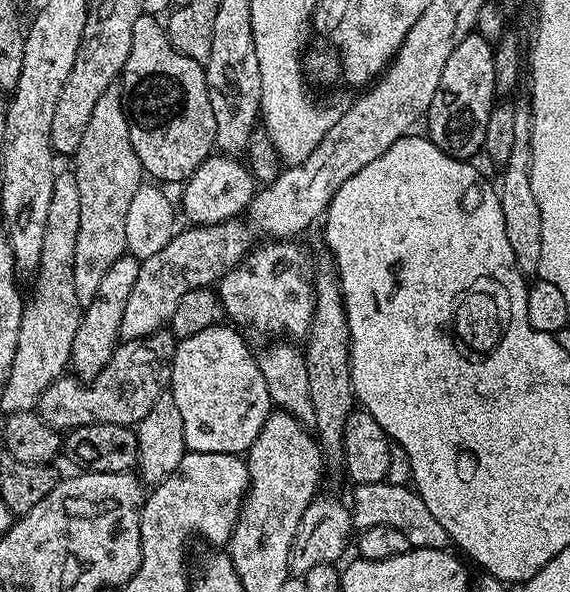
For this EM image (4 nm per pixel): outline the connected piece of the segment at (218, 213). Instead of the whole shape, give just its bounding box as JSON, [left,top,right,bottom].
[179,153,255,227]

